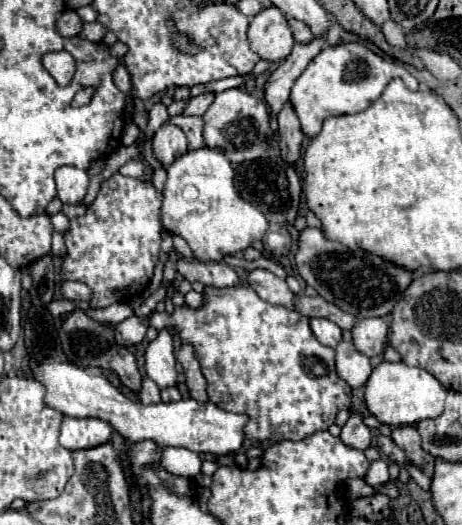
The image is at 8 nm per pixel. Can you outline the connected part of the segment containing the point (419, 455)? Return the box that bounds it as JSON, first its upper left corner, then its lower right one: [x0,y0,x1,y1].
[391,425,435,477]

